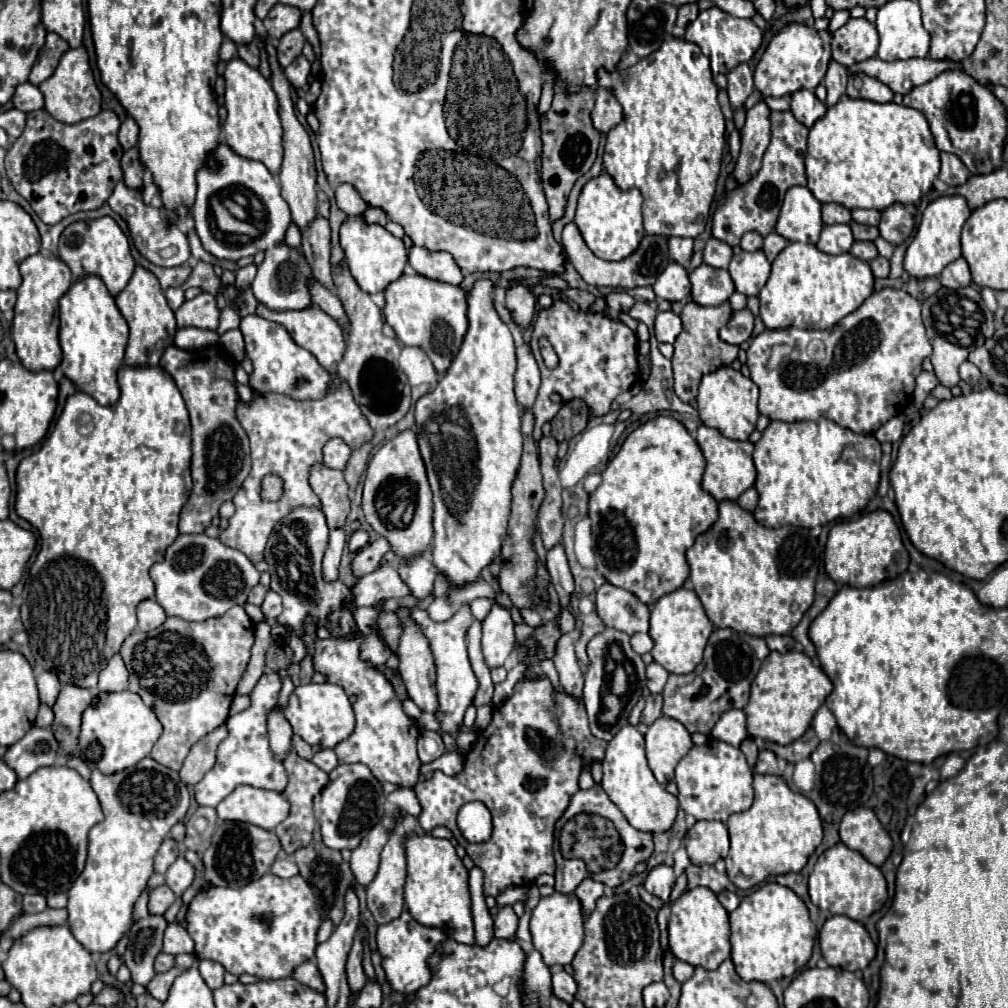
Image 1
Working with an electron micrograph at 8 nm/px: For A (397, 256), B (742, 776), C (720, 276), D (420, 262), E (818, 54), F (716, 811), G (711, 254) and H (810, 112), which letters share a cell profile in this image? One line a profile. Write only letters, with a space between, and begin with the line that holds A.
A
B F
C
D
E
G
H

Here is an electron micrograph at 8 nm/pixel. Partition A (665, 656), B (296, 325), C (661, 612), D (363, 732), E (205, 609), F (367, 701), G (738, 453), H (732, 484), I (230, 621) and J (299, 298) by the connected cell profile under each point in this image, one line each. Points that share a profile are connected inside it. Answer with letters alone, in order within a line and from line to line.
A C
B
D F
E
G H
I
J

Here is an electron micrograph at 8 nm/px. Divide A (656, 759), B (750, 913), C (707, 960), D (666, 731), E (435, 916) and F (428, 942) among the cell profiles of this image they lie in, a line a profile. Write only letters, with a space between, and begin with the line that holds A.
A D
B
C
E
F

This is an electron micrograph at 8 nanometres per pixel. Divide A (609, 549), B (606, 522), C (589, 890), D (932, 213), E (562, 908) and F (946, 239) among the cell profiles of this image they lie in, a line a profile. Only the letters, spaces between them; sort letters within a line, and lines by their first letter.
A B
C
D F
E

